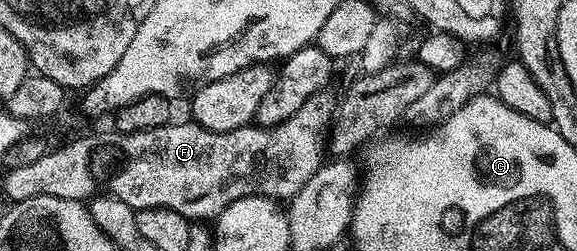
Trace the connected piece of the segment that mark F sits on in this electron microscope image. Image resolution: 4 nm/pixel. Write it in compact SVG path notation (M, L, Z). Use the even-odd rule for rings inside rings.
M323 92L300 104L300 108L279 126L241 126L232 132L205 130L193 120L171 121L169 125L131 134L110 132L102 138L102 162L110 175L106 178L105 189L114 197L124 200L136 210L144 208L172 208L180 216L191 220L217 219L222 209L241 198L261 196L275 200L289 200L312 180L312 176L323 163L322 150L324 134L321 132L331 123L336 102Z

